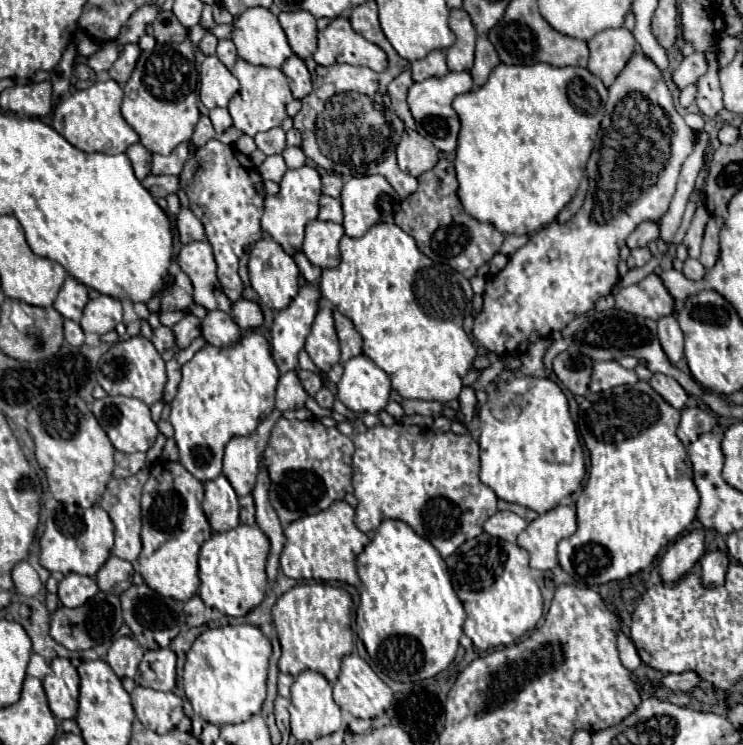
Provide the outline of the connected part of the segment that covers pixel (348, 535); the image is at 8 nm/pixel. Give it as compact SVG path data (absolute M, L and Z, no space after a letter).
M337 500L327 510L291 522L285 528L287 542L281 552L283 574L295 580L319 580L319 582L339 580L359 588L361 582L355 570L355 558L367 546L369 536L357 530L357 526L353 524L353 516L355 510L345 500Z

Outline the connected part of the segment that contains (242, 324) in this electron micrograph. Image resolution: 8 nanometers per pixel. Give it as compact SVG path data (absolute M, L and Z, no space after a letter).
M237 300L237 302L233 302L229 314L231 314L233 322L239 328L243 328L243 330L253 330L253 328L257 328L263 322L261 308L255 302L249 302L249 300Z

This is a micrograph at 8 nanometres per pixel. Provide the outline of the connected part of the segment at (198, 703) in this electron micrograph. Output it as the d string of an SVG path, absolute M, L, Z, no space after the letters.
M235 624L225 628L205 630L187 652L183 668L185 696L193 706L194 718L217 726L245 722L247 718L261 714L261 706L267 694L267 664L271 658L271 642L253 624Z

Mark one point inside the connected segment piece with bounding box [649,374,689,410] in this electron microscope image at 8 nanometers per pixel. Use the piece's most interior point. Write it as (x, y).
(668, 387)

